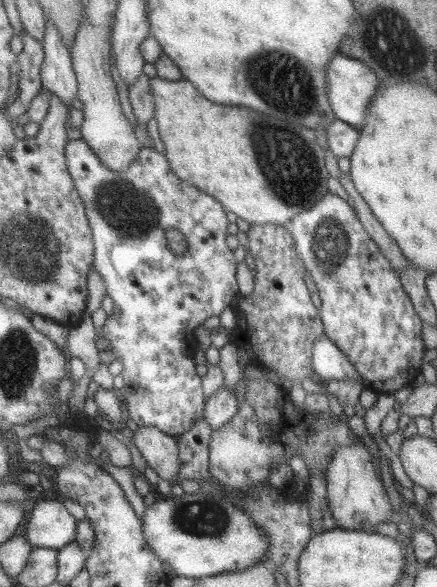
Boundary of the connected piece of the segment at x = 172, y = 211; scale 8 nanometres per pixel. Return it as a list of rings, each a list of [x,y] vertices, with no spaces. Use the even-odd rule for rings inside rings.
[[[81,138],[73,141],[68,141],[64,147],[64,158],[67,172],[73,182],[74,188],[77,190],[79,197],[84,205],[85,215],[88,219],[88,224],[91,230],[93,242],[93,259],[92,265],[95,271],[99,273],[101,279],[104,281],[106,287],[106,295],[112,299],[115,307],[115,313],[105,318],[104,324],[97,328],[97,338],[103,337],[110,343],[110,350],[113,352],[117,361],[122,365],[122,379],[125,385],[121,388],[121,393],[125,400],[125,407],[127,408],[127,417],[138,427],[154,427],[167,435],[181,434],[187,431],[193,421],[202,419],[202,407],[204,404],[204,397],[202,392],[201,376],[195,372],[195,362],[193,361],[193,354],[199,349],[197,340],[194,336],[195,328],[203,323],[205,319],[219,316],[227,306],[231,306],[233,297],[238,293],[238,285],[236,282],[235,272],[237,261],[235,261],[234,253],[227,244],[225,244],[225,235],[227,231],[226,212],[222,205],[210,195],[199,191],[199,188],[178,179],[169,169],[167,158],[160,152],[158,153],[153,147],[141,147],[137,157],[127,166],[127,170],[123,172],[111,172],[107,167],[99,162],[99,158],[89,149],[87,143]],[[177,229],[182,233],[187,241],[187,247],[182,256],[174,256],[165,245],[165,238],[163,237],[163,230]]]

